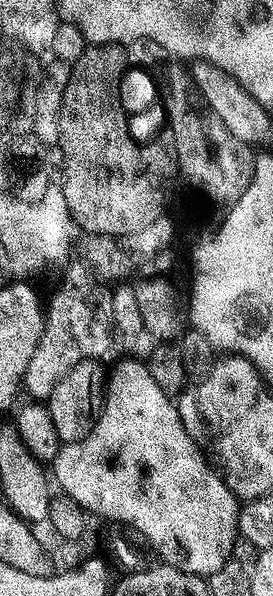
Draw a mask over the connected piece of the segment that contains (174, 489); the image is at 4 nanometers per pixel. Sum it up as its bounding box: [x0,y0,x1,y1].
[50,359,241,578]

